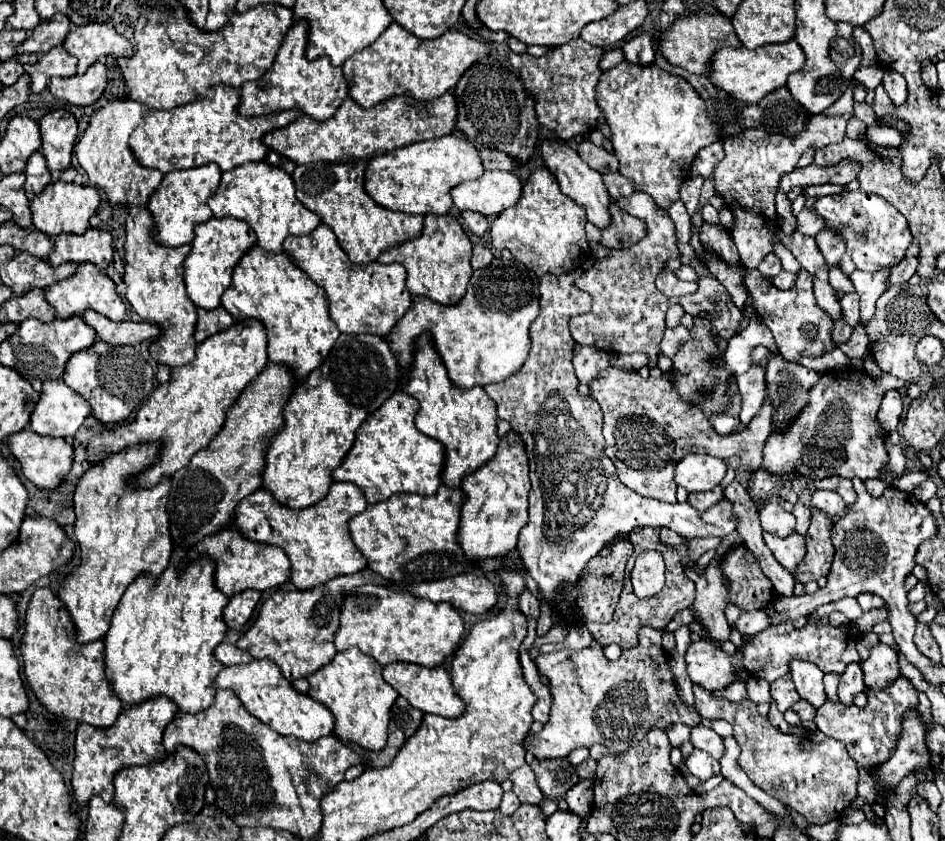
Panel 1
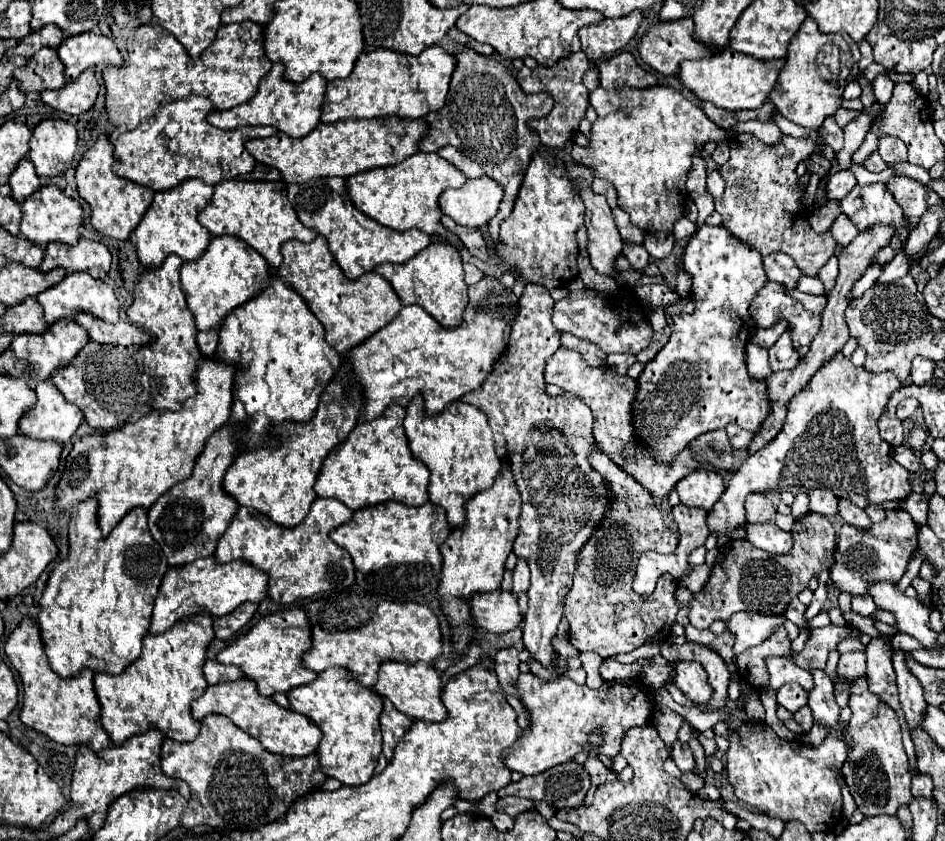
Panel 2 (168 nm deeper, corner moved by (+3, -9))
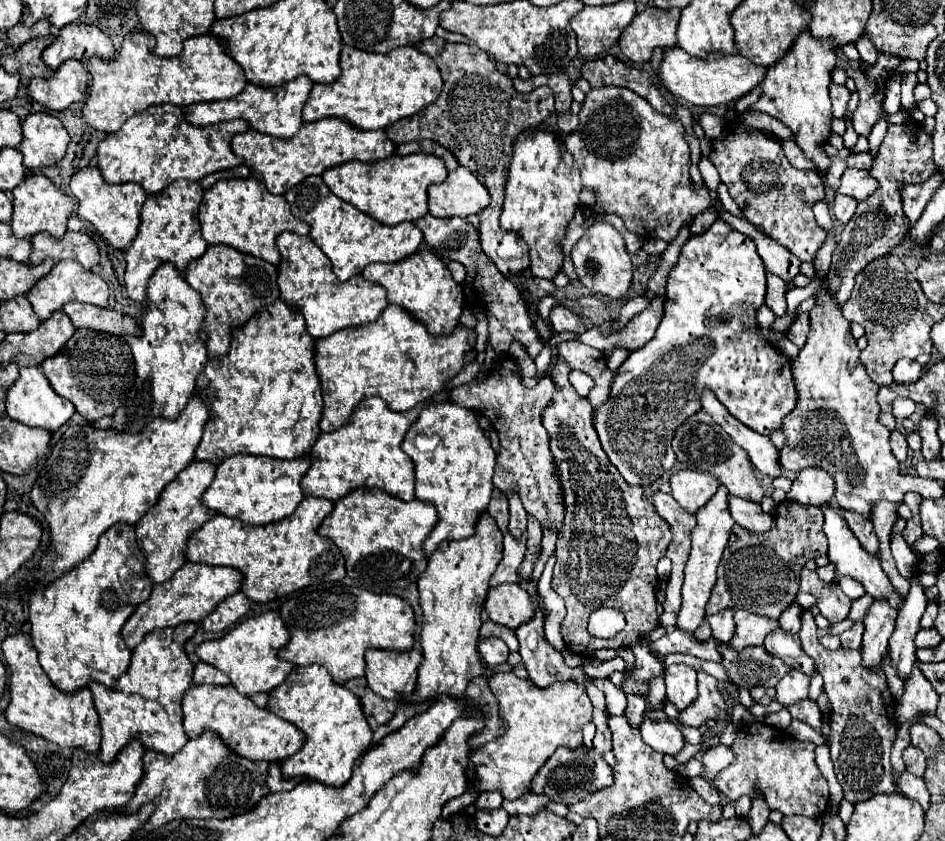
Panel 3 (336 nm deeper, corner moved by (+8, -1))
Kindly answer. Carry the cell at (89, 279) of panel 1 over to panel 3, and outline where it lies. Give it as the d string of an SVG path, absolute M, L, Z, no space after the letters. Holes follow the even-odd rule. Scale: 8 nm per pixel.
M59 261L51 269L49 275L45 275L39 283L35 283L35 287L27 293L27 299L29 299L31 307L33 307L33 311L37 313L37 317L43 321L53 311L61 309L69 301L81 301L81 303L91 303L91 305L97 305L97 307L107 307L109 287L99 275L95 275L91 271L83 271L79 267L79 263L75 263L75 261Z

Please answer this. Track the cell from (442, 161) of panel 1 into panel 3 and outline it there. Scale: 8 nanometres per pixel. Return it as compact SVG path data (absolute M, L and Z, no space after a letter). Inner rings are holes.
M411 153L405 157L391 155L371 163L349 161L345 165L325 169L321 177L331 193L335 193L339 199L351 203L383 225L397 225L401 221L415 221L427 215L427 187L431 183L443 183L447 169L435 155Z

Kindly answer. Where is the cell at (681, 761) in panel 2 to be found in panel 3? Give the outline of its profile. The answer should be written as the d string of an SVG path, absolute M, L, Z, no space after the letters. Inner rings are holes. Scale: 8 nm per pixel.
M645 717L641 723L641 737L651 749L655 749L659 753L667 753L667 755L679 753L685 745L685 739L683 739L679 727L665 719L657 721L657 719Z

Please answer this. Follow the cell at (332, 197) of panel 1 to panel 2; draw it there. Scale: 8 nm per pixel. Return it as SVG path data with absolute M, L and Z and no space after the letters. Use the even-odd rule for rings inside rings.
M318 177L306 183L292 183L286 191L298 219L306 227L316 229L326 237L332 255L336 257L348 279L358 279L380 263L404 263L430 243L430 235L418 229L400 233L376 223L374 219L358 211L348 197L348 185L344 177Z

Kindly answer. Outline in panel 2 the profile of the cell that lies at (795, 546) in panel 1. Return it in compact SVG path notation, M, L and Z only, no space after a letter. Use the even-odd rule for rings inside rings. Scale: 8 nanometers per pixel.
M764 523L764 525L746 525L746 539L758 547L758 549L764 549L772 555L788 555L792 545L794 545L794 539L792 539L792 533L786 533L782 531L780 527L772 525L772 523Z

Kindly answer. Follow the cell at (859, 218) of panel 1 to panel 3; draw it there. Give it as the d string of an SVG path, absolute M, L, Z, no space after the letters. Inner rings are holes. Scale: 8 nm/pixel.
M845 169L843 177L841 177L841 185L837 191L843 195L851 195L857 201L863 201L863 199L867 199L867 195L871 195L871 191L875 191L875 187L877 187L877 183L869 175L869 171Z

